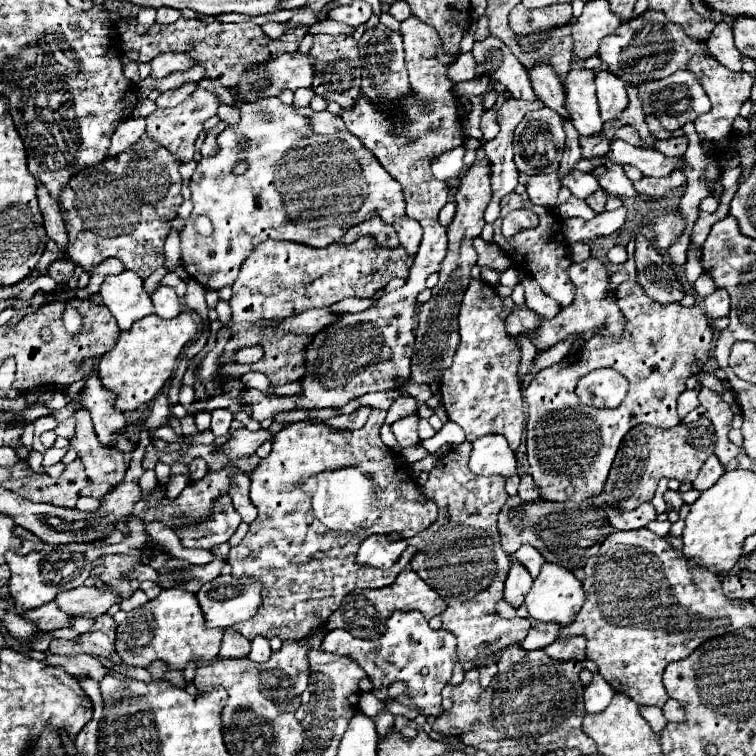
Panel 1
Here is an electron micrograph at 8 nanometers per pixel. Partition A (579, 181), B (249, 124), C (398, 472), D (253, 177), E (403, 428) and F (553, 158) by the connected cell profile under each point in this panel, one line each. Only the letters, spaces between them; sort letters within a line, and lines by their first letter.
A
B D
C
E
F

